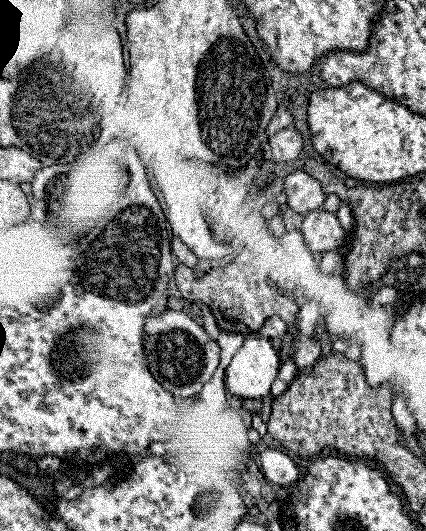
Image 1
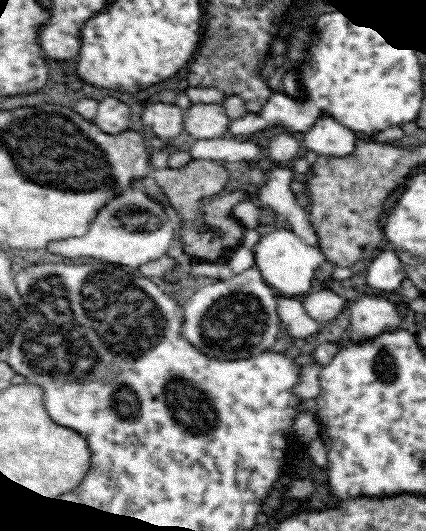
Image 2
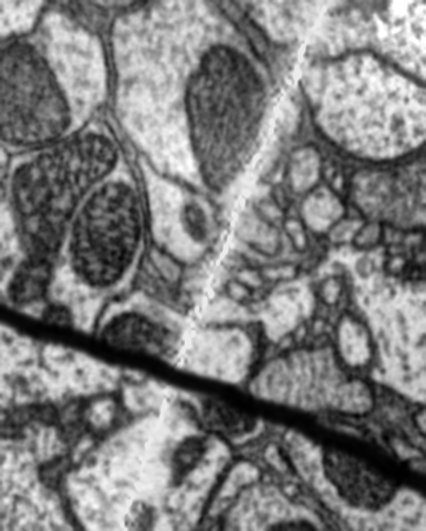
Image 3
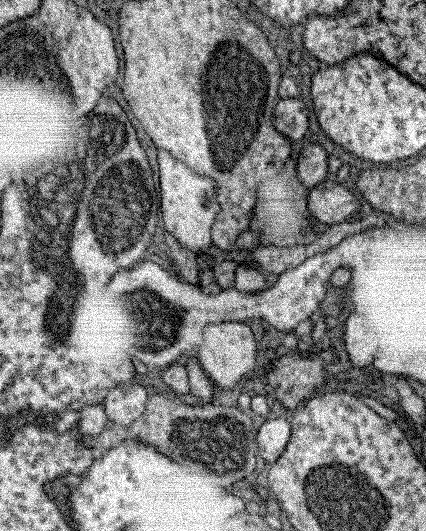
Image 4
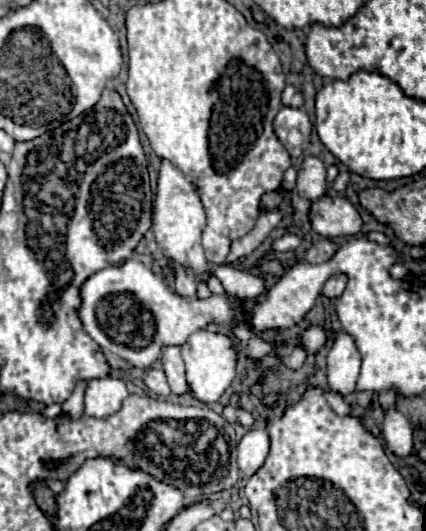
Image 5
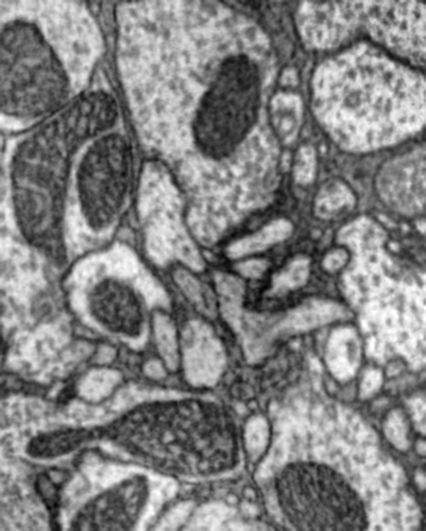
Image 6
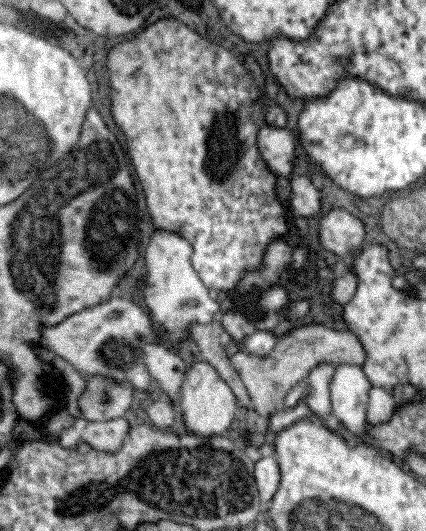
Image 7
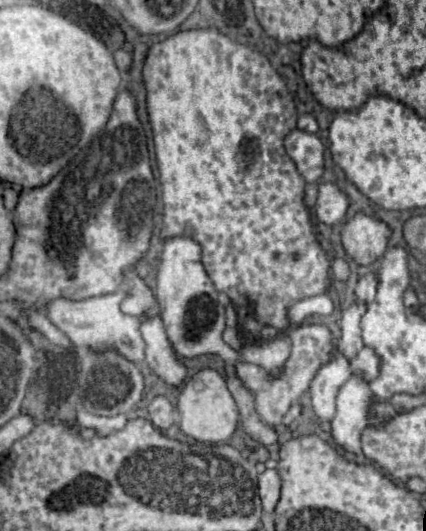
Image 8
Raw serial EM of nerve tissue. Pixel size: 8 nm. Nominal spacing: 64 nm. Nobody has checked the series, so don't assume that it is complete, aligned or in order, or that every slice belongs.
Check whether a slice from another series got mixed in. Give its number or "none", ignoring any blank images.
none

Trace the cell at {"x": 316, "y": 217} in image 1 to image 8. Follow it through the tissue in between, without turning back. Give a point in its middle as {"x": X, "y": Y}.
{"x": 365, "y": 239}

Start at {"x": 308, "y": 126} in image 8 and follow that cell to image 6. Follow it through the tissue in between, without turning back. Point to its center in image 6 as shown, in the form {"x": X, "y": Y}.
{"x": 290, "y": 76}

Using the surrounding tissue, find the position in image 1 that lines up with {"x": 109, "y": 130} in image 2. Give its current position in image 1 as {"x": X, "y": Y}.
{"x": 275, "y": 148}

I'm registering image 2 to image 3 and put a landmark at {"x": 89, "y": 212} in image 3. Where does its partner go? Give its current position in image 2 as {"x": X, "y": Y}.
{"x": 94, "y": 315}

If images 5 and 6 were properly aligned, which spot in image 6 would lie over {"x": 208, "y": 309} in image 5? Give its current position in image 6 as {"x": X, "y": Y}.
{"x": 200, "y": 292}

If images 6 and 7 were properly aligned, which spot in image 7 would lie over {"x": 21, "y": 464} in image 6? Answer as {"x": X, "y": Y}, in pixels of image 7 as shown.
{"x": 53, "y": 525}

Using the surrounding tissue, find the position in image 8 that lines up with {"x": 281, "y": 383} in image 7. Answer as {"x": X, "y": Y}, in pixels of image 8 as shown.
{"x": 288, "y": 392}

